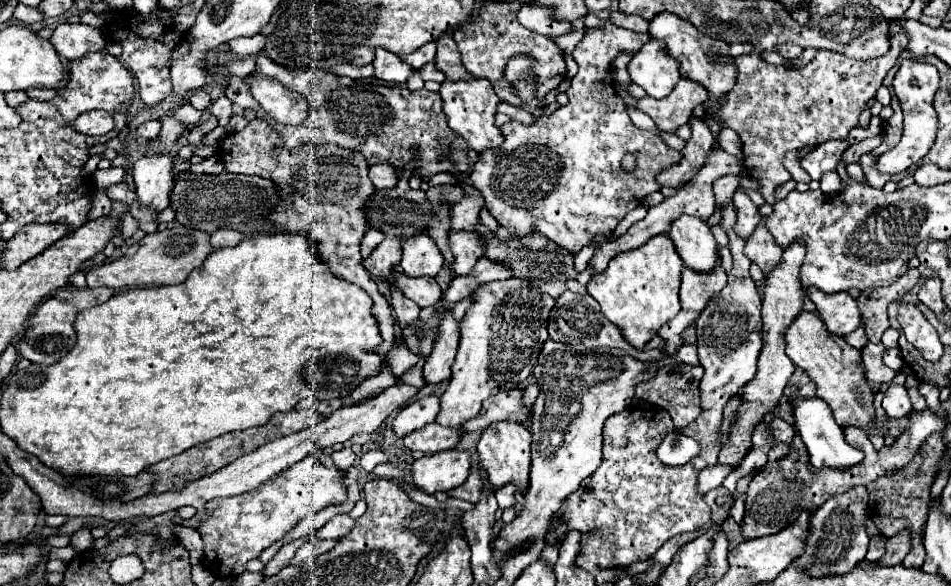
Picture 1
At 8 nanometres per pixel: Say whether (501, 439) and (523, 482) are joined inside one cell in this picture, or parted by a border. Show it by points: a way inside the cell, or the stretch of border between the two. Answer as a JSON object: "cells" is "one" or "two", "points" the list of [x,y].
{"cells":"one","points":[[512,456]]}

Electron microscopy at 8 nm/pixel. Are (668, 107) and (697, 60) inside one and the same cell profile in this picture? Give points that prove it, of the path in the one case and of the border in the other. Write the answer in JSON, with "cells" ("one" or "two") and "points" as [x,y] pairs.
{"cells":"two","points":[[682,77],[700,84],[700,87],[707,91],[707,97],[703,105]]}

